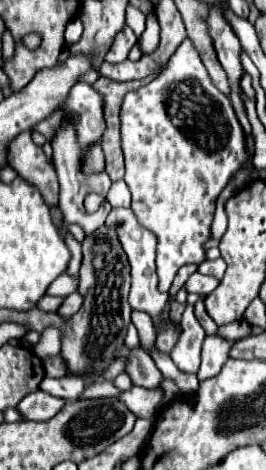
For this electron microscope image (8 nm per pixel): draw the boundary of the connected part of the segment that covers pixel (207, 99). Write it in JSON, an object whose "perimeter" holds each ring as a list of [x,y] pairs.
{"perimeter":[[[190,38],[178,46],[168,60],[168,68],[156,80],[124,96],[120,138],[126,164],[124,182],[132,192],[132,210],[138,222],[158,238],[158,290],[168,292],[180,266],[204,262],[204,244],[210,240],[216,198],[232,174],[248,162],[244,130],[232,104],[212,84]]]}

